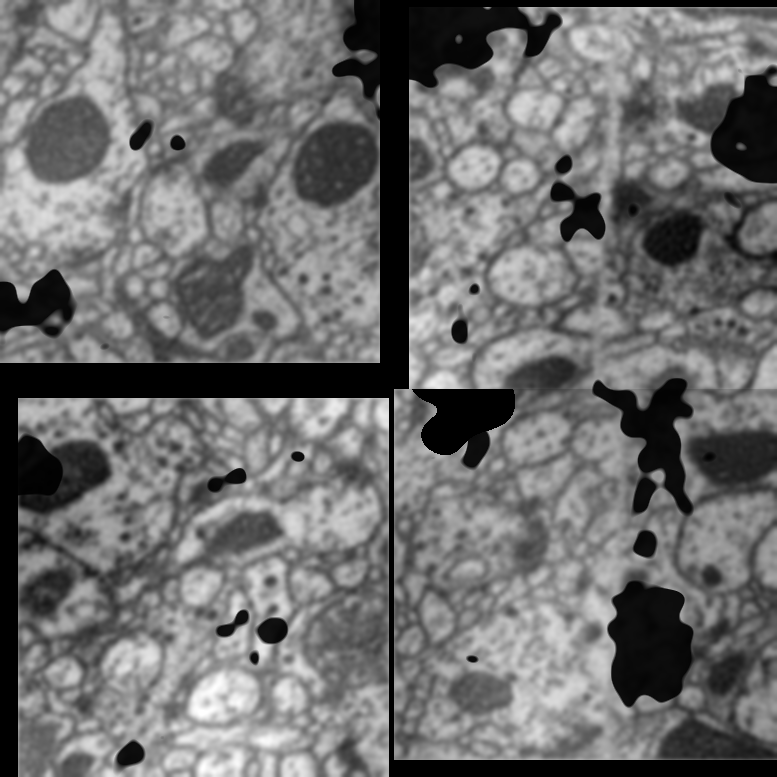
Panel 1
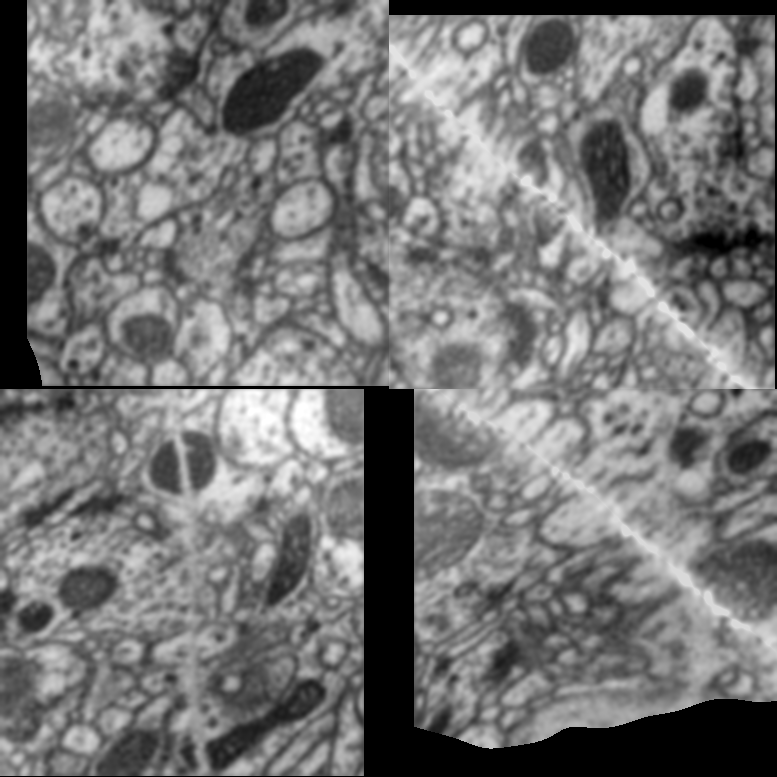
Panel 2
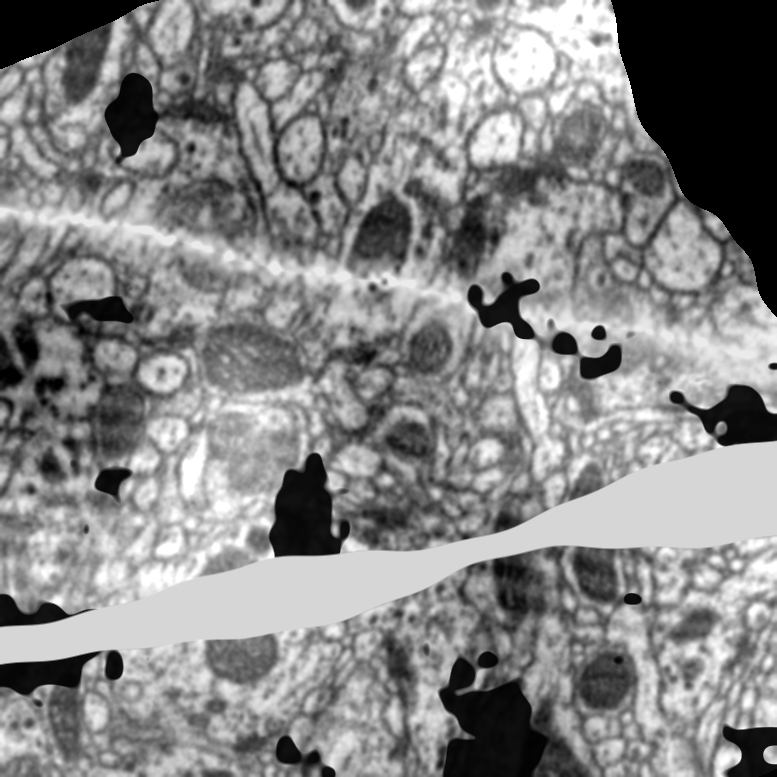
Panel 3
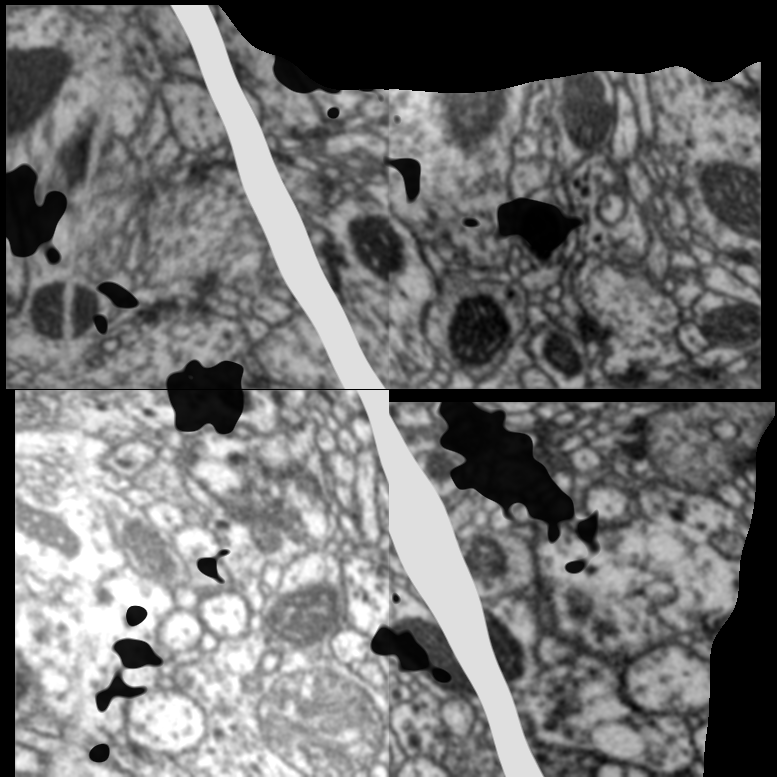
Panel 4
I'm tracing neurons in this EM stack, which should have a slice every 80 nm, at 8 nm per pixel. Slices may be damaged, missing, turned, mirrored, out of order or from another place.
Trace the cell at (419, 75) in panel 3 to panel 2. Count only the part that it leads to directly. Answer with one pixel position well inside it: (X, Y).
(163, 235)

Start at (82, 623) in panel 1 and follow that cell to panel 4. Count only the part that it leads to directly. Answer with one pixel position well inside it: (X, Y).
(670, 680)

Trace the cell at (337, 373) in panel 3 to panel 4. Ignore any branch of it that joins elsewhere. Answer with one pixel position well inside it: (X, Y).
(366, 494)

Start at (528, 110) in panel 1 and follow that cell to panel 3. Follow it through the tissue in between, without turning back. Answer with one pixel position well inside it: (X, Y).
(168, 432)

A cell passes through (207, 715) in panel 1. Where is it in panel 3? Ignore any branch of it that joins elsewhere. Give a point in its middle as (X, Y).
(300, 151)

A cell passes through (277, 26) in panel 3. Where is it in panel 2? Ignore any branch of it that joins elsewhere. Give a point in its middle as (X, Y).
(326, 327)

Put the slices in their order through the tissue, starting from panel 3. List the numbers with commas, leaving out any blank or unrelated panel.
3, 2, 4, 1

